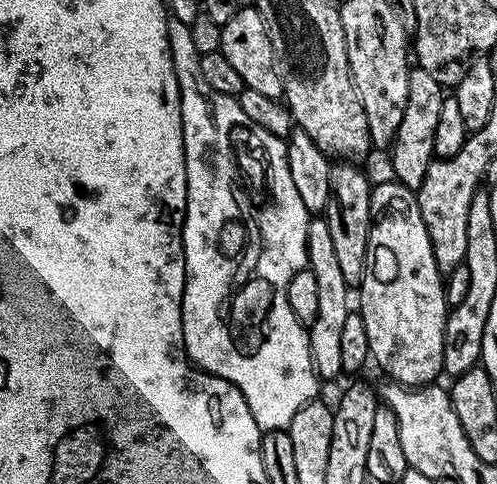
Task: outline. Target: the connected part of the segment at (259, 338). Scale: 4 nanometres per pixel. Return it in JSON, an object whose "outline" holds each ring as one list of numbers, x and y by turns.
{"outline":[[174,18,168,19,168,48,174,65,174,73,180,90,180,116,184,138,184,164,186,165,186,209,184,210,184,295,180,299,180,320,184,334,184,350,188,358,202,371,230,381,240,390,246,405,250,405,250,417,265,431,287,431,294,413,313,402,322,386,312,364,308,328,294,317,290,301,286,301,286,289,294,273,308,265,306,233,310,212,298,197,298,188,290,177,288,149,279,135,266,133,262,125,256,125,256,133,268,151,272,161,274,195,262,185,258,195,252,187,252,179,242,169,238,143,246,137,242,133,228,149,222,147,220,129,226,129,234,121,244,121,239,98,214,93,202,77,202,61,198,48,190,37,190,26]]}

